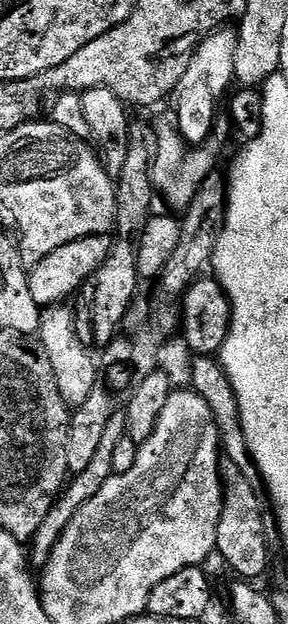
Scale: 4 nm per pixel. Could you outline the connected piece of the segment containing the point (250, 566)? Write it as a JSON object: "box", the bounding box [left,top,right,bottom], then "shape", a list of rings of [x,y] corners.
{"box":[216,458,270,572],"shape":[[[228,458],[222,459],[221,462],[221,483],[223,491],[221,494],[221,517],[219,518],[219,526],[217,527],[217,546],[216,551],[221,552],[221,556],[234,568],[237,572],[265,572],[269,568],[269,548],[270,541],[265,539],[265,521],[261,516],[261,502],[257,498],[258,491],[253,489],[251,482],[247,482],[247,478],[243,478],[243,474],[239,470],[239,466],[235,466],[235,462]]]}

